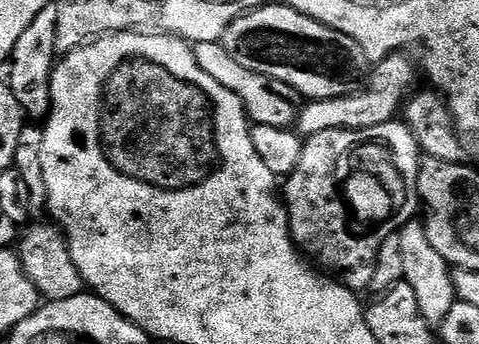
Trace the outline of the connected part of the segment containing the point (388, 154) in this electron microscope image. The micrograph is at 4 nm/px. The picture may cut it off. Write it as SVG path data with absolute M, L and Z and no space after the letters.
M401 119L366 129L328 129L305 141L303 159L299 159L299 167L295 167L283 185L285 207L289 213L311 211L313 201L323 199L329 193L331 183L337 179L337 171L349 171L349 165L361 167L373 163L373 167L367 167L367 171L381 169L389 173L403 173L403 187L417 187L422 160L421 146Z

